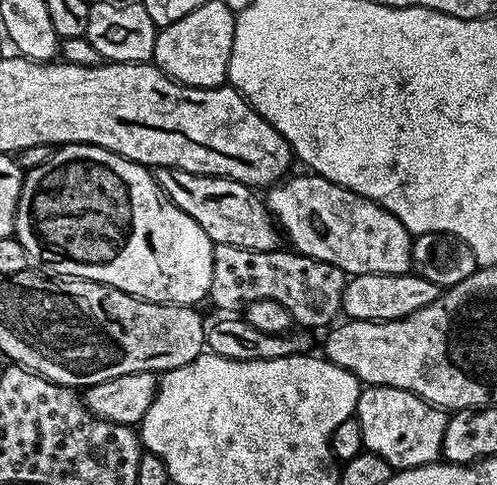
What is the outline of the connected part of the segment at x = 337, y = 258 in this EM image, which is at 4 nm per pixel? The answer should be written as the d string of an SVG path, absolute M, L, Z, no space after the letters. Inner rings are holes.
M303 172L297 178L285 177L271 187L266 194L266 205L282 231L287 245L295 253L305 254L314 260L334 264L345 275L353 274L407 274L412 270L412 244L414 236L404 227L402 220L376 202L361 194L350 192L330 180L311 172Z

